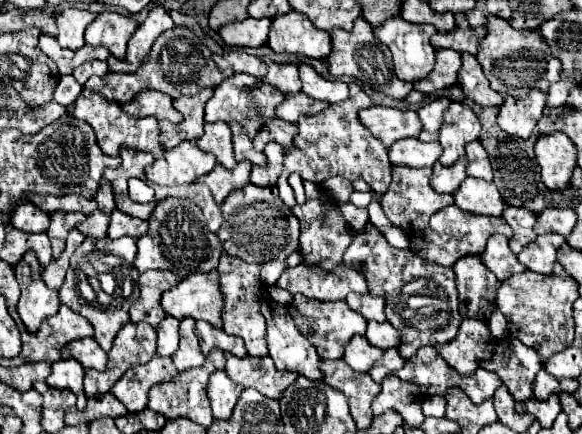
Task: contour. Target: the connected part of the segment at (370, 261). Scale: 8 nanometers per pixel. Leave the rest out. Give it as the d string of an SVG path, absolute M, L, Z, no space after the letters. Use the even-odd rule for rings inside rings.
M368 221L364 231L356 231L350 247L344 253L344 263L350 267L354 261L364 265L364 275L372 295L386 299L386 317L400 333L400 357L410 359L422 345L448 343L456 337L462 315L458 313L458 291L454 283L454 271L440 267L412 255L410 249L392 247L380 231ZM434 307L434 309L422 309Z

